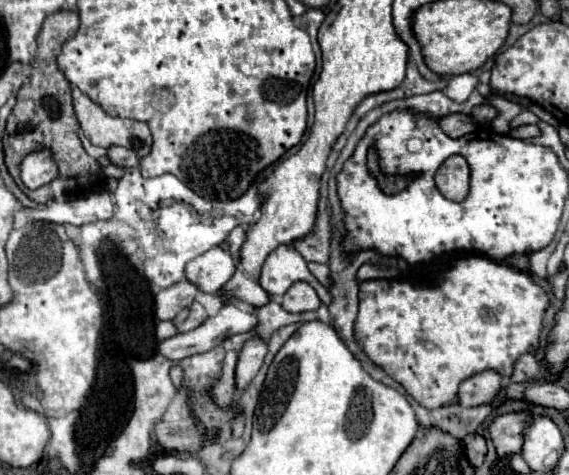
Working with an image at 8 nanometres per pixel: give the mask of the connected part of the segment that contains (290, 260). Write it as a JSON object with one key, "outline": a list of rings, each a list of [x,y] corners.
{"outline":[[[279,246],[277,250],[273,250],[261,270],[261,286],[271,294],[285,294],[287,288],[295,282],[307,282],[315,288],[319,300],[323,304],[329,306],[331,302],[331,294],[329,290],[319,284],[319,280],[309,272],[307,262],[303,260],[303,256],[289,246]]]}

